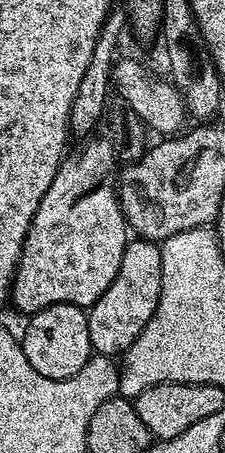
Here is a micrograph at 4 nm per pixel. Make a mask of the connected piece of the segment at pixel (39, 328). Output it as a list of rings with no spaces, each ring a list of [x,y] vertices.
[[[54,304],[34,313],[30,317],[27,329],[21,332],[21,343],[25,350],[25,358],[29,358],[29,366],[37,370],[37,374],[45,374],[45,378],[69,378],[85,366],[85,362],[93,355],[89,342],[89,322],[87,312],[76,308],[74,304]]]

